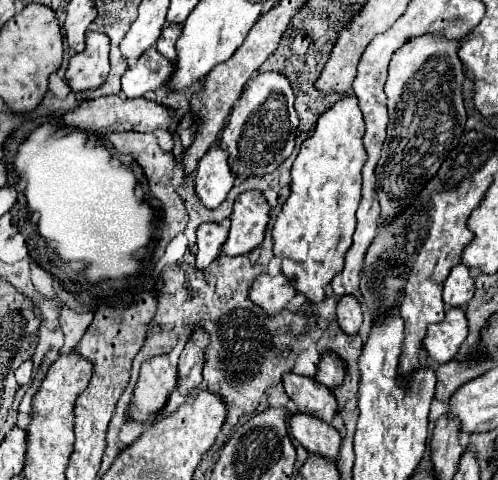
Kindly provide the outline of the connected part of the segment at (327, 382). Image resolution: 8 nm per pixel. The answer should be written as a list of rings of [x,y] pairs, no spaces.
[[[326,354],[326,356],[320,360],[320,364],[318,364],[316,380],[332,390],[332,388],[336,388],[336,386],[342,384],[344,372],[346,372],[344,362],[342,362],[336,354]]]

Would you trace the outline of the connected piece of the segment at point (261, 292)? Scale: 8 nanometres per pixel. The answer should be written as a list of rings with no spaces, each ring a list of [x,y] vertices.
[[[282,272],[278,276],[260,274],[250,288],[250,300],[272,316],[282,312],[294,296],[296,284],[292,284],[292,280],[288,280]]]

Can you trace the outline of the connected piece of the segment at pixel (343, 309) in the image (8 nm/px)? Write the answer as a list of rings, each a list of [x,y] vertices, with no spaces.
[[[344,296],[338,300],[338,324],[340,328],[348,334],[354,336],[358,334],[360,326],[362,326],[362,308],[356,296]]]

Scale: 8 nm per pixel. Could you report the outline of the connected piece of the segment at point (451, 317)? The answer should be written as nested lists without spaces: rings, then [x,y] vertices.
[[[450,308],[446,312],[446,318],[438,324],[430,324],[424,346],[428,350],[428,356],[436,362],[448,362],[454,358],[458,348],[468,336],[468,324],[466,314],[462,308]]]

